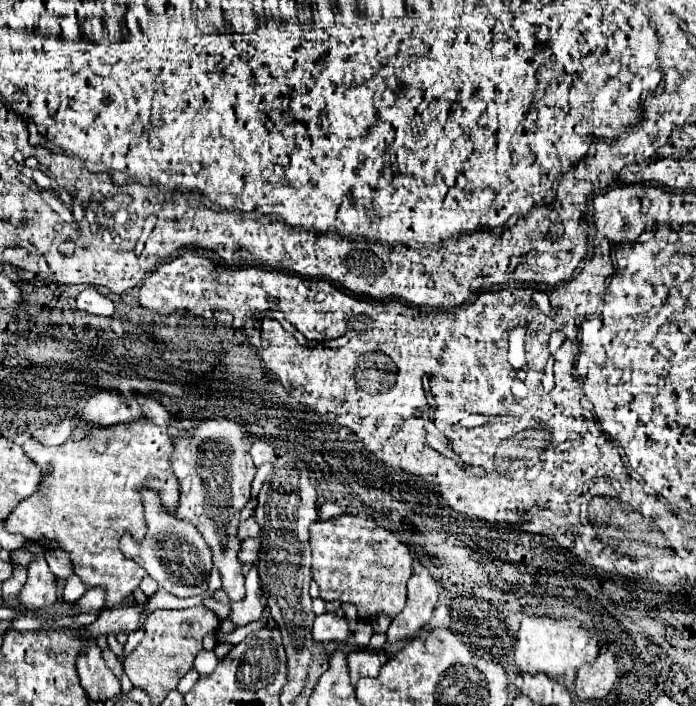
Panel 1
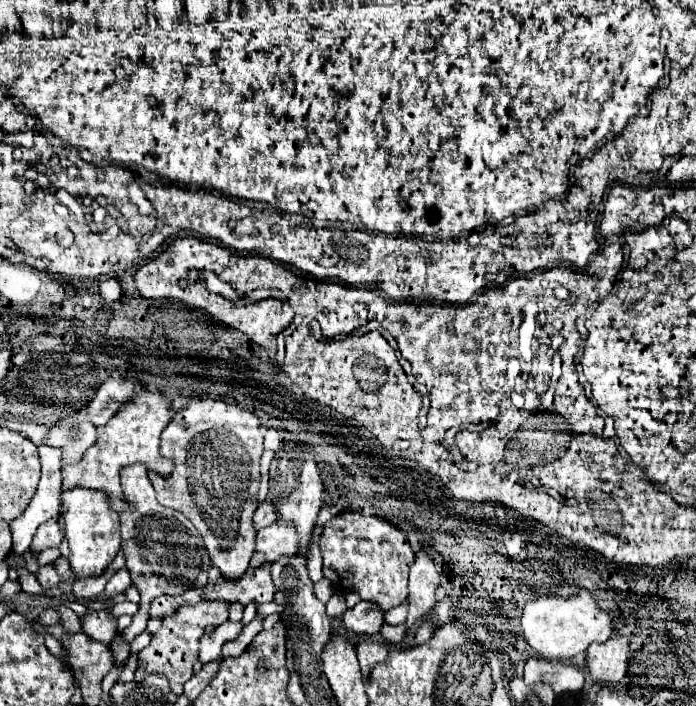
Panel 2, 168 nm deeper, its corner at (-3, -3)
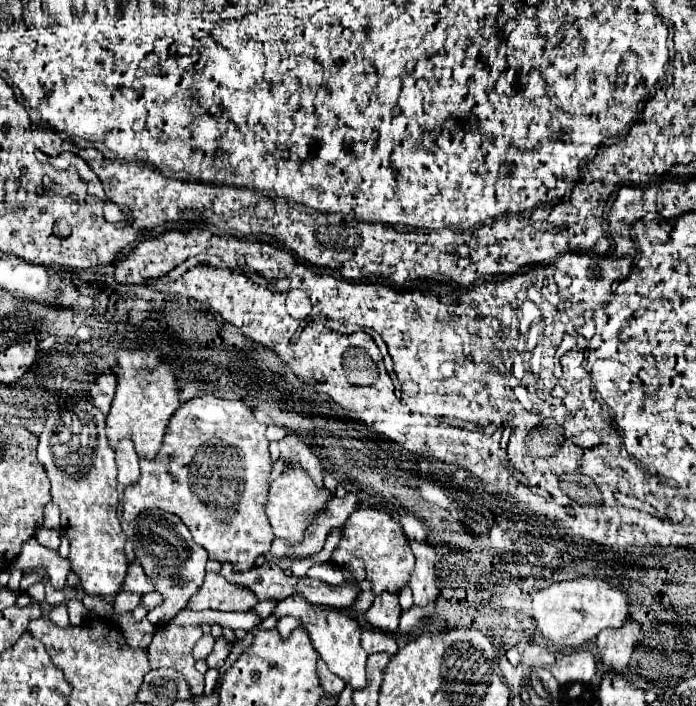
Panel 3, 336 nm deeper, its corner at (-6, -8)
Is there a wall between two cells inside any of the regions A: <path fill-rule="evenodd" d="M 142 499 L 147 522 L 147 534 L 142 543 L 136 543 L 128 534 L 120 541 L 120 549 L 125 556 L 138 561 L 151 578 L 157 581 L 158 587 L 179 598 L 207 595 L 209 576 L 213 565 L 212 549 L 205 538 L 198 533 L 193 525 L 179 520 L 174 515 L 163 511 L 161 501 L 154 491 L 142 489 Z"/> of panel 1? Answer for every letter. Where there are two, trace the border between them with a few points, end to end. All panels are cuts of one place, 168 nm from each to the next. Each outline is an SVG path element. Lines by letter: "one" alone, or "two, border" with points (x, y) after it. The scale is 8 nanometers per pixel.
A: one

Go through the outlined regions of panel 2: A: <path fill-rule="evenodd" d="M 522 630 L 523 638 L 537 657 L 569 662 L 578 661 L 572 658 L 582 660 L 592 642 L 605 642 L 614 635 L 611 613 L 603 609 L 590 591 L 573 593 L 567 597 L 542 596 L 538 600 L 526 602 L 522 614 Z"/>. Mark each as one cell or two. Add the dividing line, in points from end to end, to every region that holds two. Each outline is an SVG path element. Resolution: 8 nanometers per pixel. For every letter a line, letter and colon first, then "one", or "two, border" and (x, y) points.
A: one

